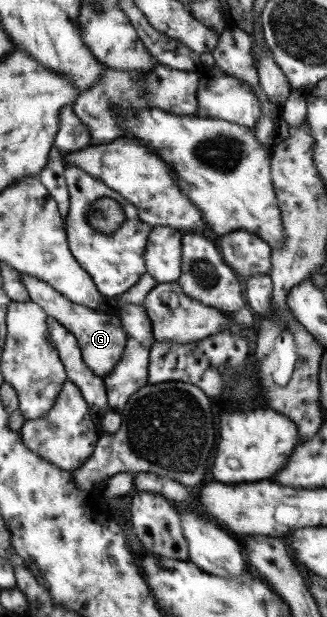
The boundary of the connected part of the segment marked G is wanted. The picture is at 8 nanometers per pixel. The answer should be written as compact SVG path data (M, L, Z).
M19 273L21 282L25 286L30 301L39 305L43 312L54 318L65 330L76 338L83 362L87 368L98 377L104 377L111 372L111 369L117 364L126 342L126 334L123 330L120 318L116 311L93 310L86 306L81 306L67 300L61 293L57 293L49 284L29 277L27 274Z

